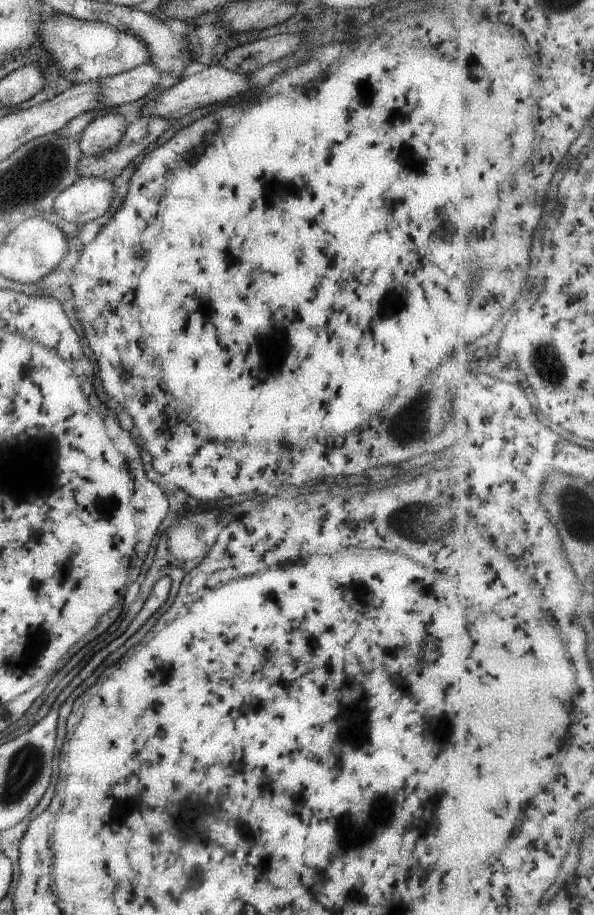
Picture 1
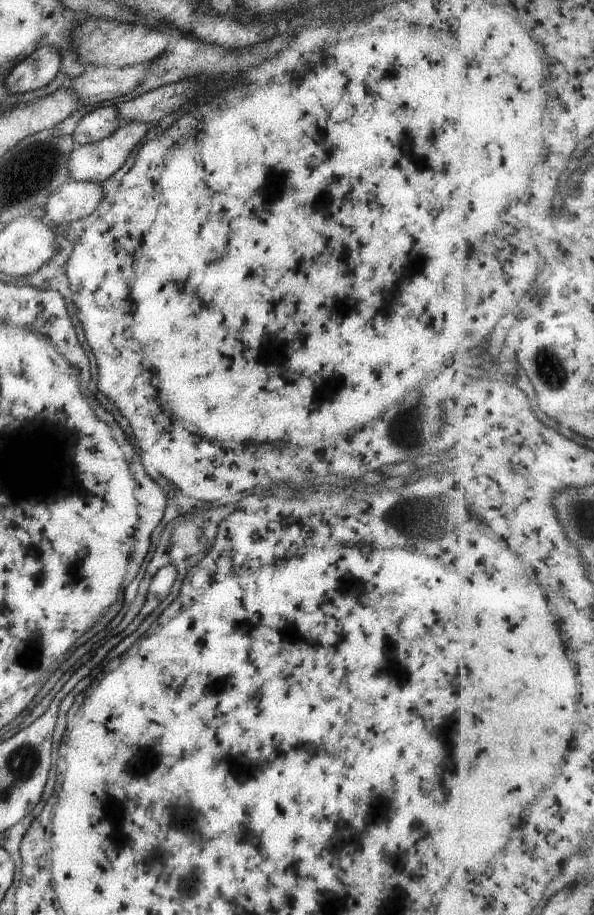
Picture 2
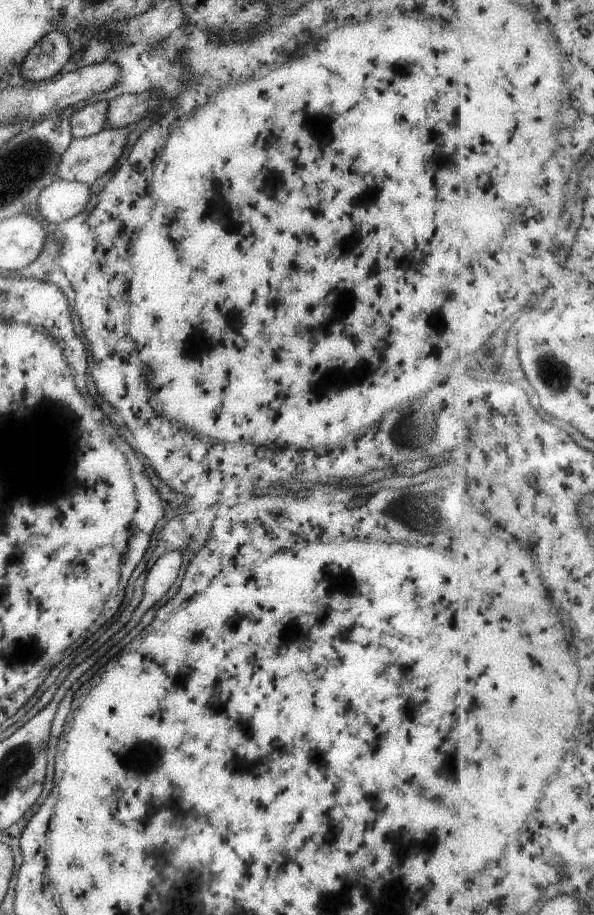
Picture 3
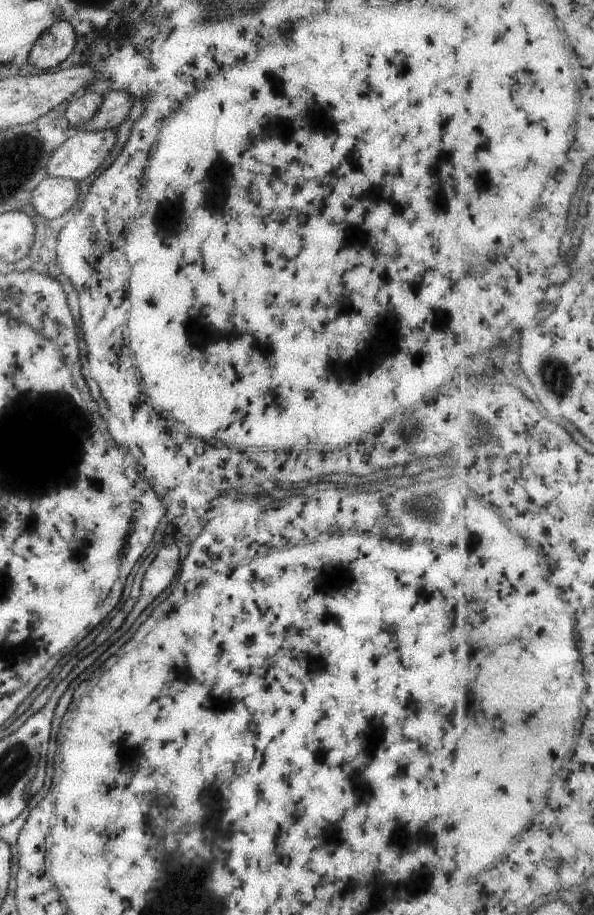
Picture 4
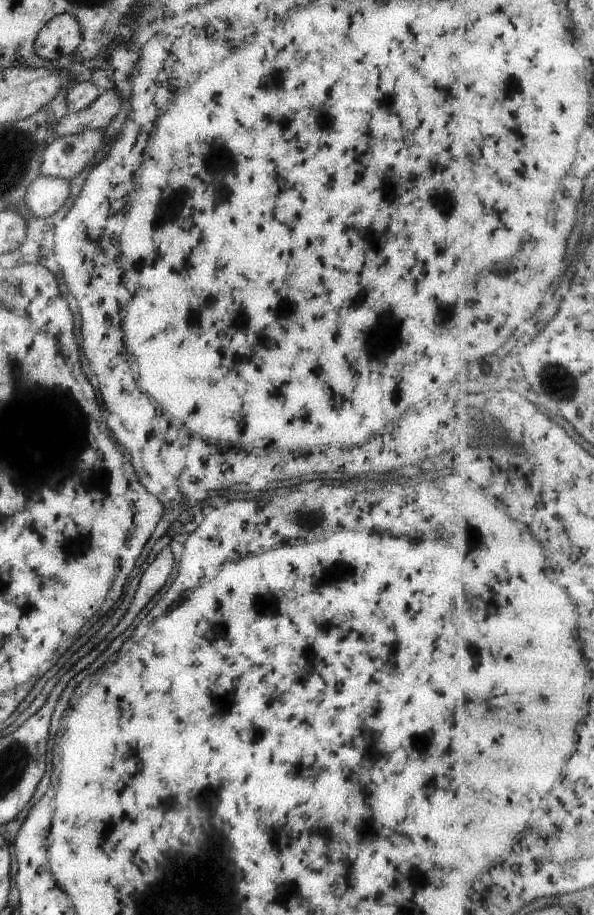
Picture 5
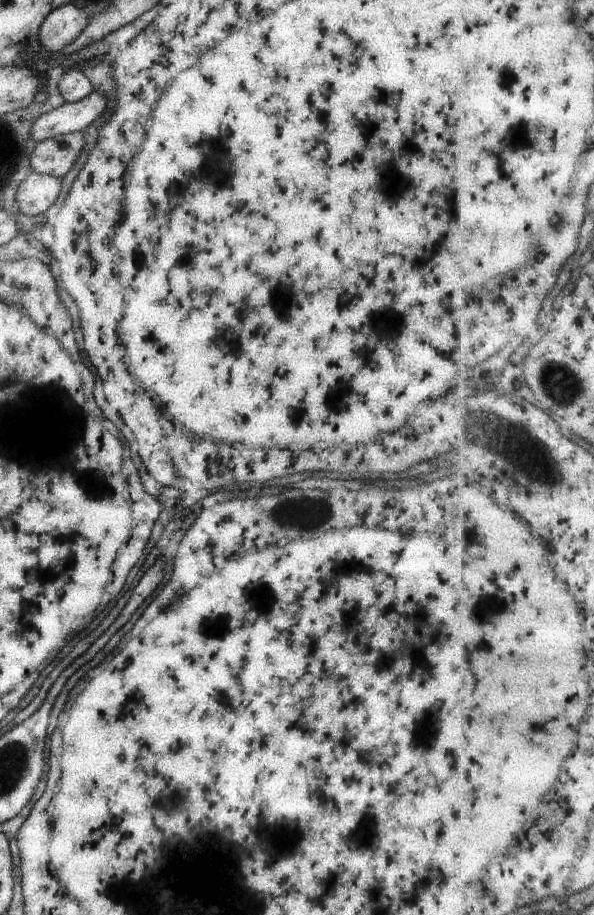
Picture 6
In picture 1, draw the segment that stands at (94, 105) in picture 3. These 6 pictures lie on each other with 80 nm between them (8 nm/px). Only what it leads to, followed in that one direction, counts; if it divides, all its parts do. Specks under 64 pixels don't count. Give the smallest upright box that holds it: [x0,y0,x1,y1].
[78,113,128,156]

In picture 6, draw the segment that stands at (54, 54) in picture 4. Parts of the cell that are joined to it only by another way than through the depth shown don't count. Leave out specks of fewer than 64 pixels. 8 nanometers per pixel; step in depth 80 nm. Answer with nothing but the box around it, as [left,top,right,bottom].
[37,4,88,52]

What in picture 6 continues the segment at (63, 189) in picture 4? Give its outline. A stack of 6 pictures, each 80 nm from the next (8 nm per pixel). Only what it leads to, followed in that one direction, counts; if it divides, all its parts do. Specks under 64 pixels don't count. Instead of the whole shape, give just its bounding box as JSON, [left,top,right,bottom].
[15,173,61,215]

